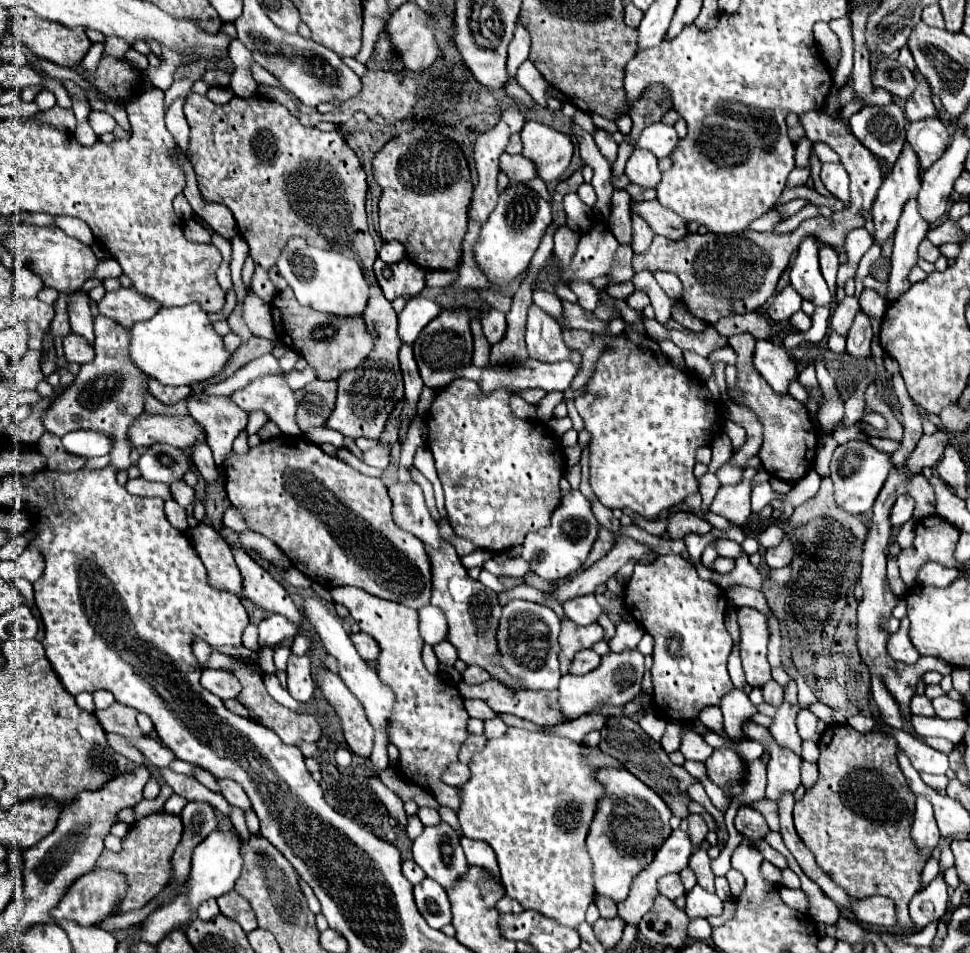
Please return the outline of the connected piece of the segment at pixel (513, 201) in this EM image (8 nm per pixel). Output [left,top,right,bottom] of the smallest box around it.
[474,183,552,287]

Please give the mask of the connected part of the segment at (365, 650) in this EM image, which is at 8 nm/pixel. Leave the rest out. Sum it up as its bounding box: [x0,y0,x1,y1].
[350,633,380,661]

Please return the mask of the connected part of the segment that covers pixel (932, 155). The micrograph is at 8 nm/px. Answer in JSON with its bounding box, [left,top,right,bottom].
[908,119,950,171]

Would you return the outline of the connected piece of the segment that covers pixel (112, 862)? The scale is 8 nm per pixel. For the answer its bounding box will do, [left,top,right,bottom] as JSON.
[96,813,182,913]

